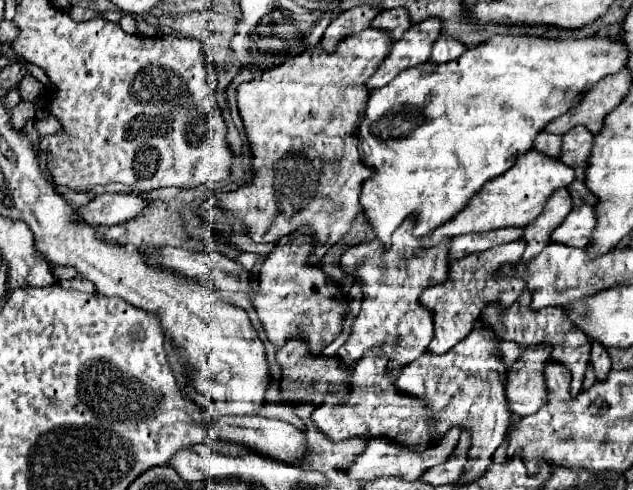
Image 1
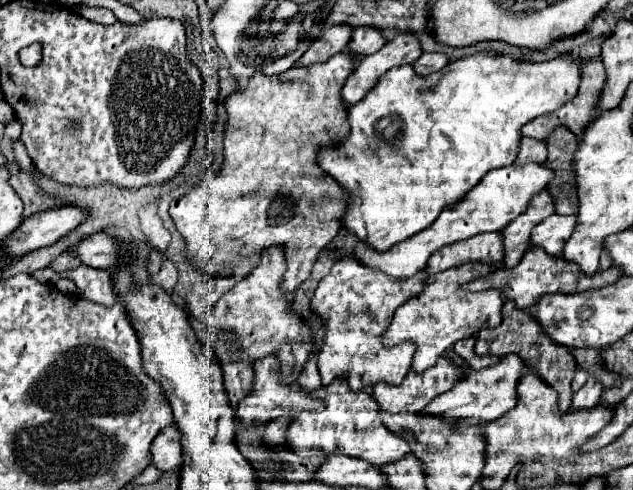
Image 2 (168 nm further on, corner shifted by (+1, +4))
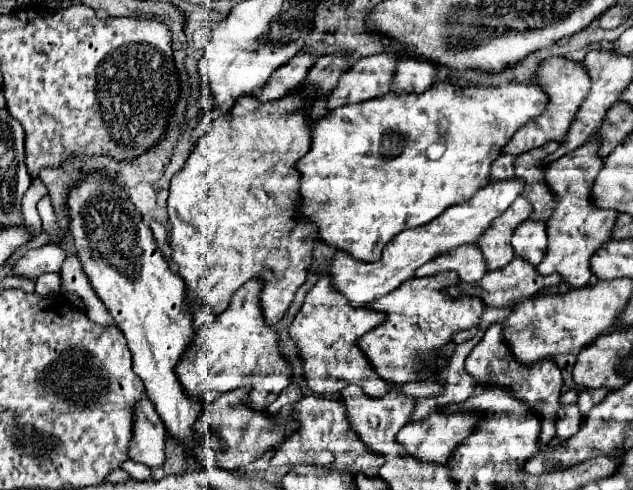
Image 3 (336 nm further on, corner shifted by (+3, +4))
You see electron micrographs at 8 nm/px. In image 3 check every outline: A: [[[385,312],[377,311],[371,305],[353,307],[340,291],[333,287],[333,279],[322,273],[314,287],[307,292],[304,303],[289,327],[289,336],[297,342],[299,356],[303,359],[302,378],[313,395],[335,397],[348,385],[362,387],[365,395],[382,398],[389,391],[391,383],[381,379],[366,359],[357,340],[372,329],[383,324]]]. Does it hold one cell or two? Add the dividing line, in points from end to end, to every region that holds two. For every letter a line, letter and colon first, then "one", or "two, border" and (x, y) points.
A: one

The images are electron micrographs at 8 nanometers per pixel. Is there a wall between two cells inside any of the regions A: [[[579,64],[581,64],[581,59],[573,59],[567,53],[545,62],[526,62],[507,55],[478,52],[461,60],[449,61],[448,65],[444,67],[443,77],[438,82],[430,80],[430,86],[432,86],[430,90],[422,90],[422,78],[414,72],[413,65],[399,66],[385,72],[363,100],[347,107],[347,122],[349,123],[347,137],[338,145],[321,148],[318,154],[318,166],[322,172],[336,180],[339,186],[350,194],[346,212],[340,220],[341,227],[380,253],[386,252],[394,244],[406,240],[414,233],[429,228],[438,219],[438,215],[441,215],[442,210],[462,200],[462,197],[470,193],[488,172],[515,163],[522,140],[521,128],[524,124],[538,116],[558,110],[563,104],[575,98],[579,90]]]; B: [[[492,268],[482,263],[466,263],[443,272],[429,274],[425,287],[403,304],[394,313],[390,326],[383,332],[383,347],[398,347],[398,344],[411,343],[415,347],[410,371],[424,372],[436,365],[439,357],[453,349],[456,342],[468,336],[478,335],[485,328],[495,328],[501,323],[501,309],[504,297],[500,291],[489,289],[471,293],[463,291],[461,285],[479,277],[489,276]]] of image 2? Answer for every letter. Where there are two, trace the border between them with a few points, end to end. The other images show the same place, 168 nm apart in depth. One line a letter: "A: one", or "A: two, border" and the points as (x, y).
A: one
B: one

